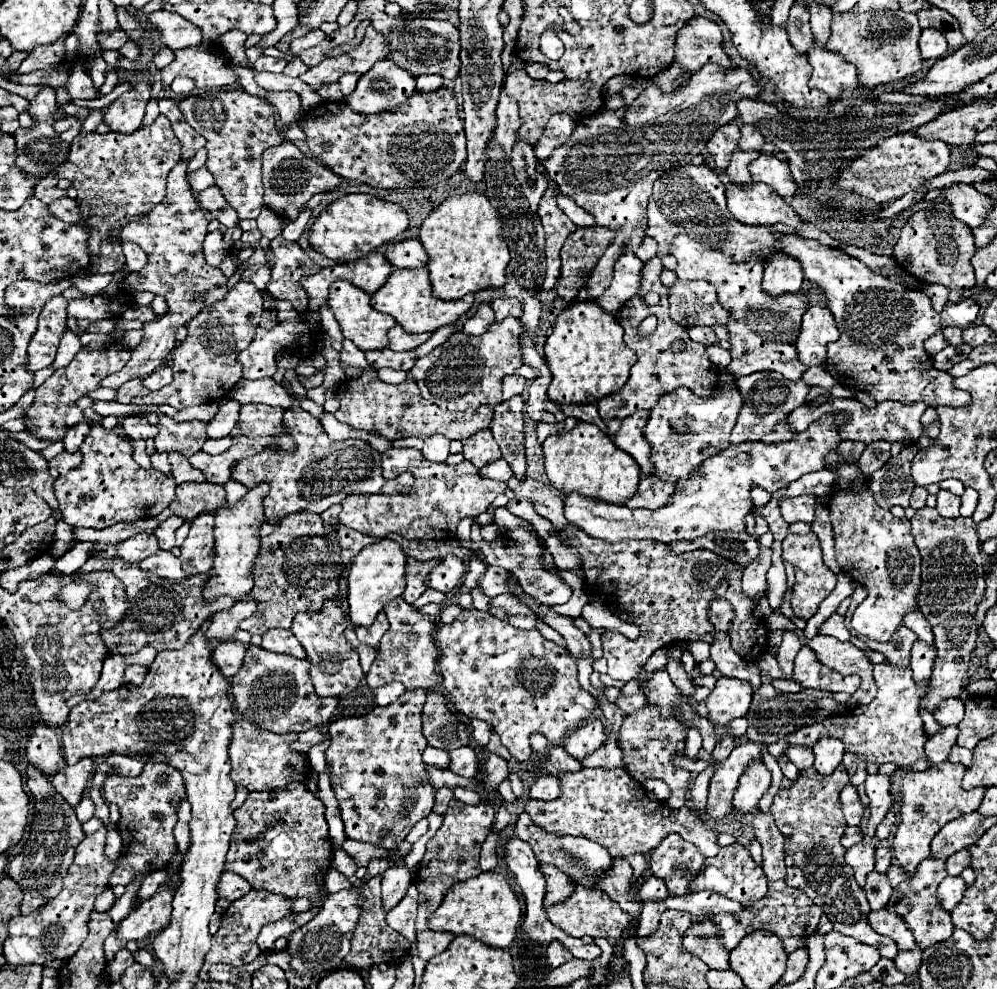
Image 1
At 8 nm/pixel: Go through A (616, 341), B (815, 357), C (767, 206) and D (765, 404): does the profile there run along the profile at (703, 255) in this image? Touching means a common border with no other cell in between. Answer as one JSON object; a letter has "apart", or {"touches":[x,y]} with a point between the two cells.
{"A":"apart","B":{"touches":[797,338]},"C":"apart","D":{"touches":[770,371]}}

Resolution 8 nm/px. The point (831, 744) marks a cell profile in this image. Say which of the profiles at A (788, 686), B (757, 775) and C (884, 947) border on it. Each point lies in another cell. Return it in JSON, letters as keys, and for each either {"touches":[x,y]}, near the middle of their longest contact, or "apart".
{"A":"apart","B":"apart","C":{"touches":[825,774]}}

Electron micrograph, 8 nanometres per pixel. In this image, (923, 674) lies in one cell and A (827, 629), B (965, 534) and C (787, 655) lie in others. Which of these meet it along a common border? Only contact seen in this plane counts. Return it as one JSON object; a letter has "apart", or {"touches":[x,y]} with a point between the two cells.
{"A":"apart","B":{"touches":[934,660]},"C":"apart"}

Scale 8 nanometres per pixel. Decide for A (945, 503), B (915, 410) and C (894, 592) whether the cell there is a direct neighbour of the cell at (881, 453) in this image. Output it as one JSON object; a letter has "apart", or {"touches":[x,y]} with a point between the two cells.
{"A":"apart","B":{"touches":[879,440]},"C":{"touches":[859,469]}}

